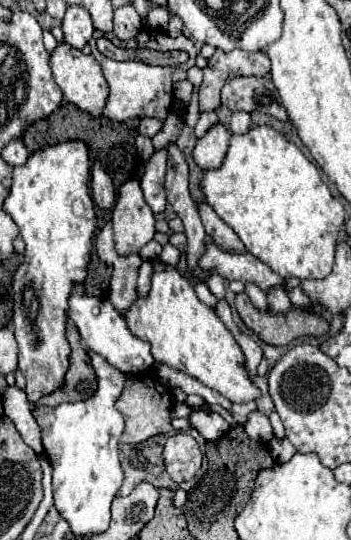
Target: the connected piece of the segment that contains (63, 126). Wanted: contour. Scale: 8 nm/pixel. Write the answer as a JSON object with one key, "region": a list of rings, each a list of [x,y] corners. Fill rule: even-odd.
{"region":[[[64,104],[56,112],[52,112],[48,118],[34,122],[26,130],[22,140],[24,140],[26,148],[28,148],[28,152],[38,152],[38,148],[68,142],[68,140],[82,140],[84,144],[88,144],[92,154],[96,154],[100,158],[104,170],[110,174],[114,186],[118,188],[120,184],[134,178],[136,168],[140,166],[140,156],[138,156],[136,146],[134,146],[138,122],[140,122],[138,118],[126,120],[126,122],[112,122],[108,118],[94,118],[88,112],[76,108],[74,104]]]}

